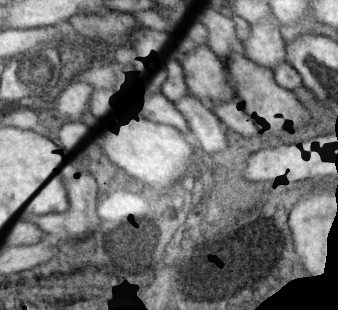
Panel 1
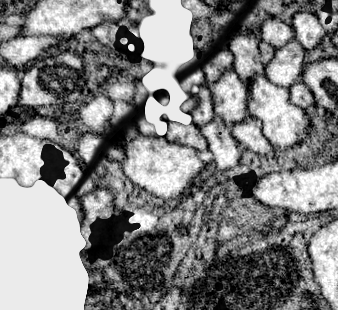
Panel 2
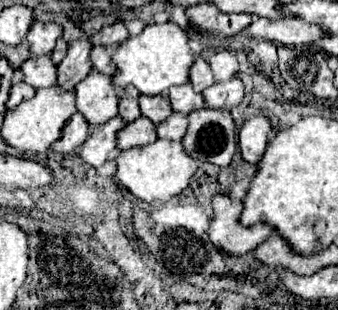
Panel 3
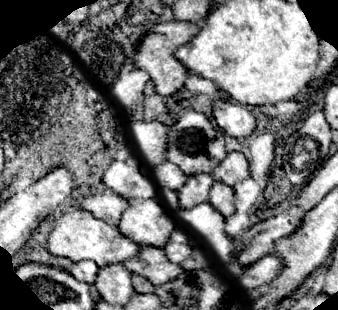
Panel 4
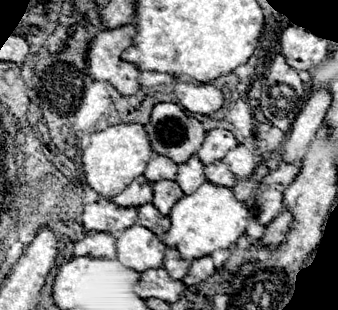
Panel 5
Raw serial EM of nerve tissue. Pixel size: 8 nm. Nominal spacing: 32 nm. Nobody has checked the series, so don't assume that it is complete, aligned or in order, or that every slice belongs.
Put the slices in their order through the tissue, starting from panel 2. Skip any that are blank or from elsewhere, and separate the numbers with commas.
2, 1, 4, 5, 3

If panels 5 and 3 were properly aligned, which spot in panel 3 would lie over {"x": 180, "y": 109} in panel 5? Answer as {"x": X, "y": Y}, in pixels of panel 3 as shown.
{"x": 235, "y": 143}

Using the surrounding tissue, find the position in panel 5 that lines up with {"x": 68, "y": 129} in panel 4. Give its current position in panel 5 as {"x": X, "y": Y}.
{"x": 37, "y": 185}

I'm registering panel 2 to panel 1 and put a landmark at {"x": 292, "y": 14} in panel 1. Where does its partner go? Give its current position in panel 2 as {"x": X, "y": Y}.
{"x": 318, "y": 42}

